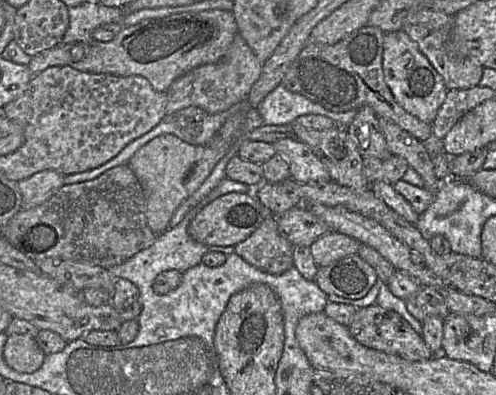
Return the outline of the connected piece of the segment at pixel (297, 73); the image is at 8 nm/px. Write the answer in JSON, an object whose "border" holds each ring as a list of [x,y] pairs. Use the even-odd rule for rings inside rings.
{"border":[[[365,25],[335,44],[308,42],[288,68],[281,84],[332,112],[346,112],[369,106],[378,117],[384,117],[423,142],[432,134],[430,123],[406,112],[394,99],[383,73],[385,32]]]}

